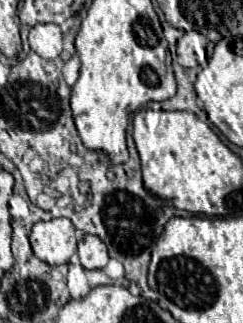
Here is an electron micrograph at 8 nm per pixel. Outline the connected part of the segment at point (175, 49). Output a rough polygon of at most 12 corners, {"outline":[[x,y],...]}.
{"outline":[[162,22],[172,65],[185,68],[196,81],[207,50],[215,44],[198,31],[176,29]]}

